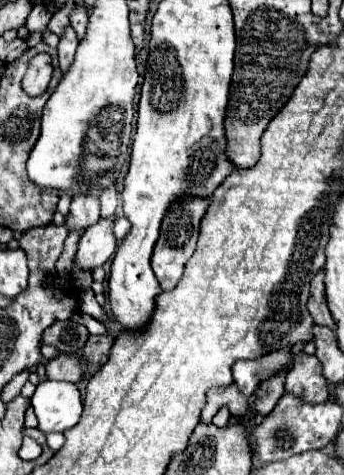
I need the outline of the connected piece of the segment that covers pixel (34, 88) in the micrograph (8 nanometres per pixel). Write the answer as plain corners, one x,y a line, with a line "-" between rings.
34,67
28,69
28,73
26,73
24,79
22,79
22,89
24,89
30,97
38,97
38,95
42,95
42,93
46,91
46,87
48,87
48,85
38,85
38,83
36,83
36,69
34,69

